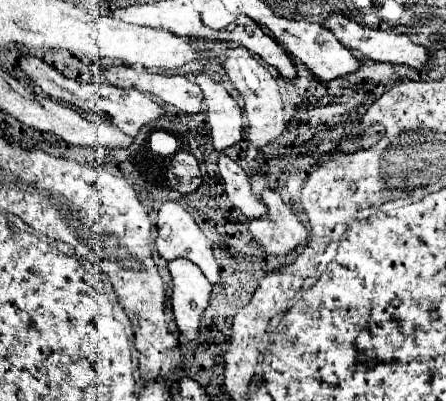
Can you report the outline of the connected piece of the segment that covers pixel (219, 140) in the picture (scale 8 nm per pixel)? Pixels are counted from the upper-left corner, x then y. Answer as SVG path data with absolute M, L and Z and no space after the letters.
M195 72L195 74L191 74L191 80L195 84L201 84L203 110L209 118L209 128L211 128L211 138L213 138L215 150L237 144L241 140L241 132L243 132L241 108L237 106L237 102L207 72Z

